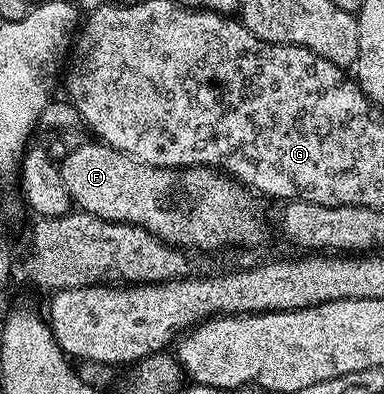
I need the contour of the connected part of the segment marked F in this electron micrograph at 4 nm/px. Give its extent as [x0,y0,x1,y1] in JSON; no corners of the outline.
[59,139,265,253]

